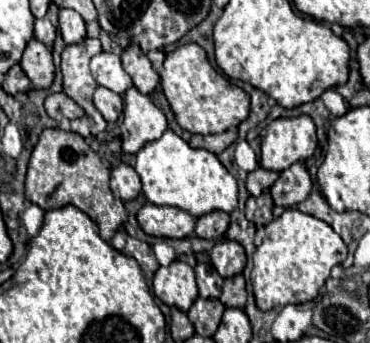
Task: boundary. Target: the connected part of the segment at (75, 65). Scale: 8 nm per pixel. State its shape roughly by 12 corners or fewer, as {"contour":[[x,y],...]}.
{"contour":[[83,39],[61,53],[63,91],[93,93],[89,71],[99,39]]}

